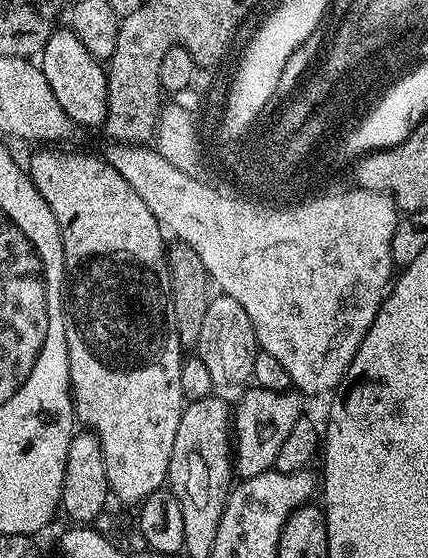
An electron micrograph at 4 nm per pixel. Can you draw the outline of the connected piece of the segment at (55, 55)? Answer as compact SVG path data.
M53 29L43 52L38 56L38 65L46 76L46 84L50 84L54 96L58 96L58 104L62 104L66 116L73 118L77 127L103 127L104 118L107 116L108 71L102 65L101 59L86 52L82 40L74 36L72 29Z

